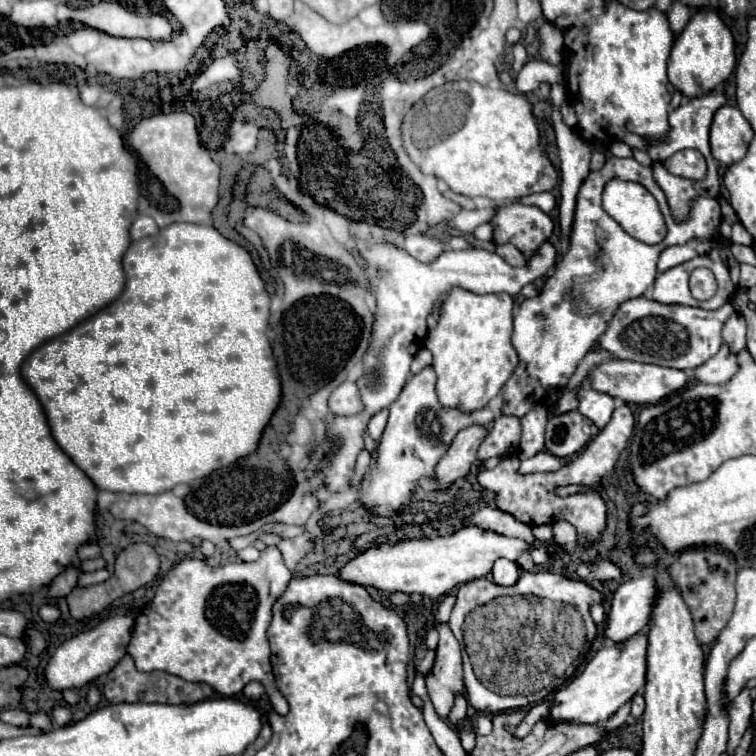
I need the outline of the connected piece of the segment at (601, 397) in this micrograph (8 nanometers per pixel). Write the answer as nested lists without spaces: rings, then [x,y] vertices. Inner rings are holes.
[[[584,385],[578,389],[578,411],[584,417],[592,419],[598,429],[602,429],[614,413],[614,399],[606,393],[598,393],[592,387]]]

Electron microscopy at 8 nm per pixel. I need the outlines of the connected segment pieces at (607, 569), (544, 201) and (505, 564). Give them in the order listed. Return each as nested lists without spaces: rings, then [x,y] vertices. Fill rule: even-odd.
[[[596,559],[596,561],[584,561],[578,565],[576,575],[582,581],[610,581],[610,579],[620,579],[622,571],[616,563],[610,559]]]
[[[534,193],[534,195],[528,195],[528,197],[524,197],[524,199],[520,199],[524,205],[536,205],[536,207],[540,207],[542,211],[546,211],[546,213],[550,213],[552,209],[554,209],[554,205],[556,205],[556,199],[554,199],[554,195],[552,193]]]
[[[496,559],[494,567],[492,567],[492,577],[494,577],[496,585],[504,585],[504,587],[514,585],[518,581],[518,575],[520,575],[518,563],[508,561],[508,559]]]

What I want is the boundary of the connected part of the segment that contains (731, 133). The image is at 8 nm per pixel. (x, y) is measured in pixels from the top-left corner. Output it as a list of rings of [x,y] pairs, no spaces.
[[[722,105],[716,111],[710,127],[710,147],[716,161],[724,167],[738,163],[746,155],[752,139],[754,129],[738,107]]]

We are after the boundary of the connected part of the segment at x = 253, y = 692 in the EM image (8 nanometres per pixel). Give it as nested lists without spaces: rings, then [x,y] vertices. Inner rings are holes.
[[[252,681],[244,687],[244,699],[246,701],[256,701],[256,699],[260,699],[262,693],[264,693],[264,687],[258,681]]]

